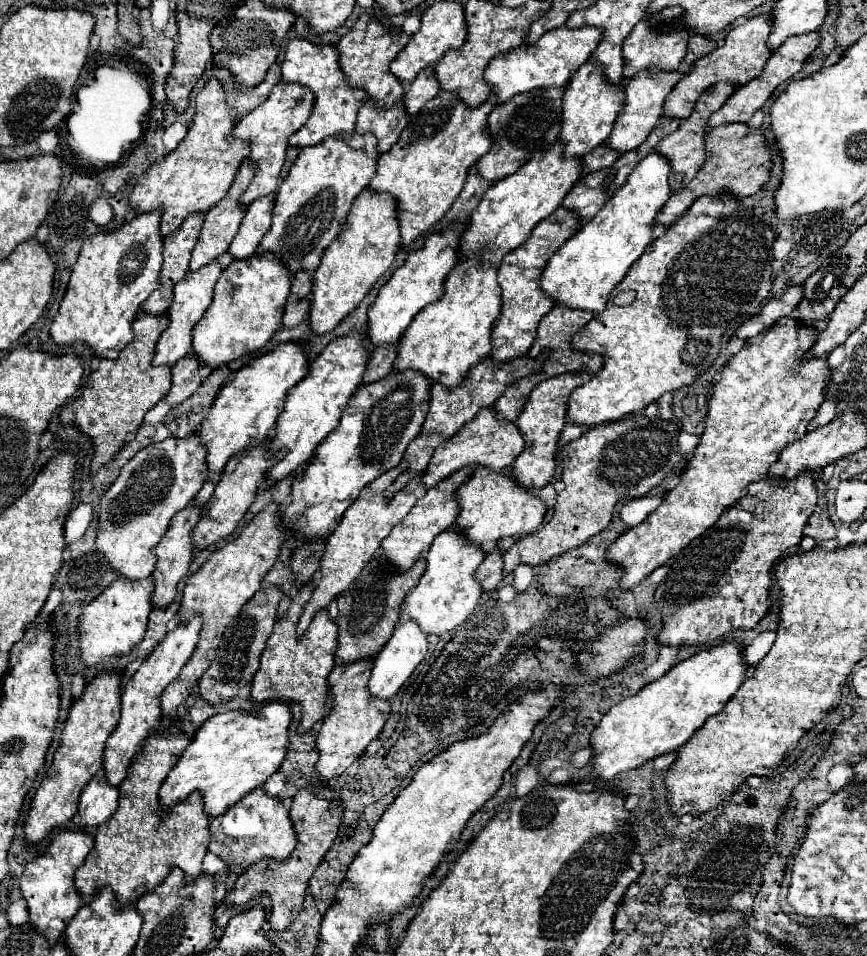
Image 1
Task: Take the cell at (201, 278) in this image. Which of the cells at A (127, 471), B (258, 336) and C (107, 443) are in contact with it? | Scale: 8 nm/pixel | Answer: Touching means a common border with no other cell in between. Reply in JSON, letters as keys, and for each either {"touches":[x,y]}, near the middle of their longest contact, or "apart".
{"A":"apart","B":{"touches":[204,311]},"C":{"touches":[156,342]}}

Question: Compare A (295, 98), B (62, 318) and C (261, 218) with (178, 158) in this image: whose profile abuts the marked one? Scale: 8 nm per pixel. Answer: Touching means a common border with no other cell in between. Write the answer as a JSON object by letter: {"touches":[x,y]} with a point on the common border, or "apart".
{"A":{"touches":[240,139]},"B":{"touches":[159,220]},"C":"apart"}

